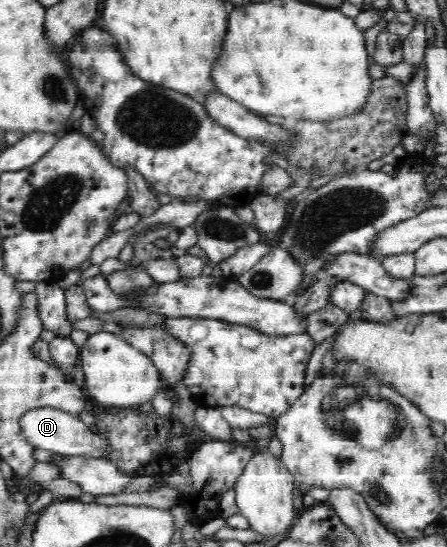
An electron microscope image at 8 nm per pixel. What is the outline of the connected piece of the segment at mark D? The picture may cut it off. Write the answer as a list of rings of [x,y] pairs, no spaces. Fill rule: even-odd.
[[[43,406],[27,410],[19,420],[25,439],[36,448],[50,450],[63,456],[90,456],[107,459],[107,440],[99,434],[93,434],[77,416],[58,407]]]

